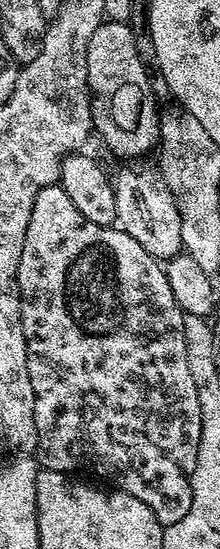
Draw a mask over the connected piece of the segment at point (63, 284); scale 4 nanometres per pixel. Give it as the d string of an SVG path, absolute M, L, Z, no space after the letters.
M55 183L46 188L41 188L39 194L35 194L35 204L31 206L31 222L27 222L27 238L23 238L23 254L19 258L17 281L19 282L19 290L21 291L21 325L23 326L23 334L27 342L27 374L31 374L31 390L35 394L35 430L37 431L37 450L35 456L39 461L40 467L51 472L68 472L70 474L80 473L80 468L86 468L87 471L94 472L95 475L102 476L105 480L110 480L110 482L105 482L112 485L114 489L139 498L139 502L147 502L147 506L151 506L155 518L159 518L162 526L179 522L179 518L184 518L187 510L191 510L191 494L193 491L191 490L189 473L193 471L195 458L199 454L201 419L199 418L199 390L195 390L195 382L192 381L191 370L187 366L187 342L185 341L186 315L181 311L180 306L176 304L175 295L171 292L171 286L168 285L164 267L162 267L154 256L147 254L147 250L143 250L143 246L139 246L139 242L135 242L135 238L131 238L131 234L122 232L116 226L97 225L95 222L87 221L83 214L75 208L70 198L67 198L67 194L61 189L61 185Z

